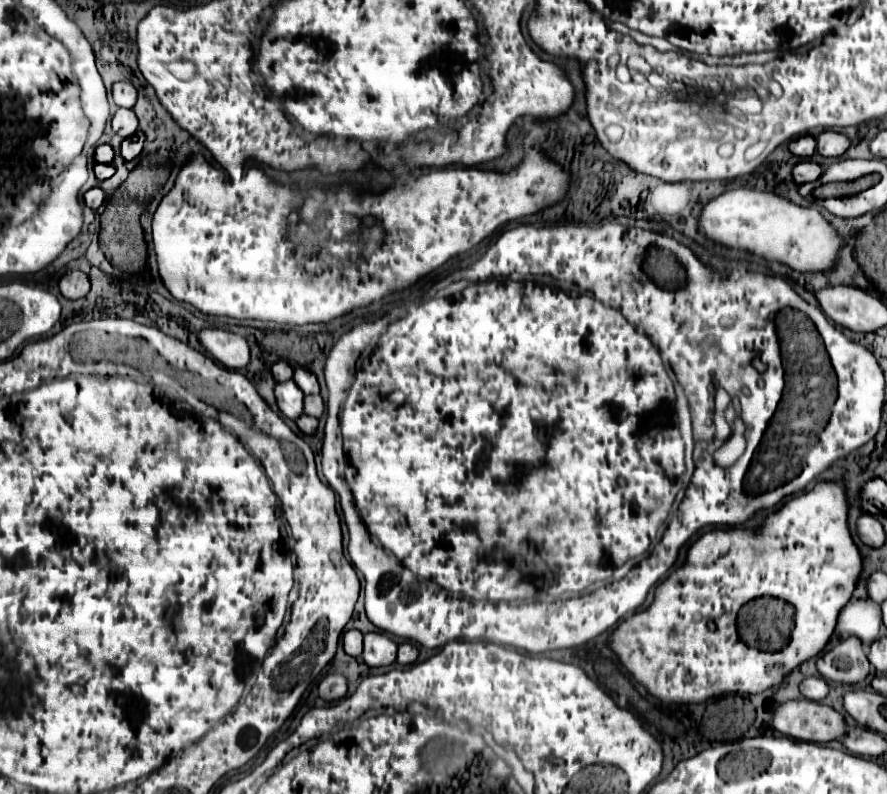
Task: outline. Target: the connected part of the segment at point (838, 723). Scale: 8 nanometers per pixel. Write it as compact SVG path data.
M808 699L778 705L772 727L782 735L820 745L842 739L848 729L844 715L824 703Z

